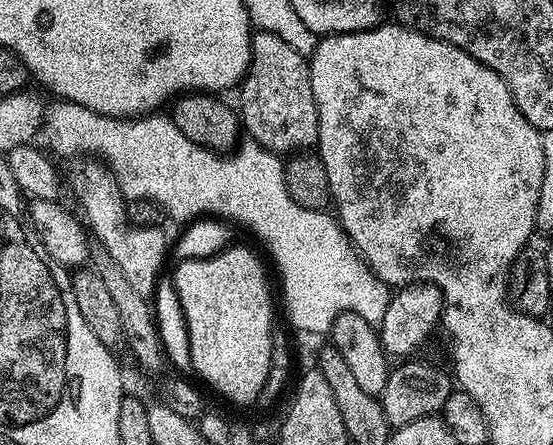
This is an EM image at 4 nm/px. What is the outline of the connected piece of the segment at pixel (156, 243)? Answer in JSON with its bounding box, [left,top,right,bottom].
[68,158,168,297]

